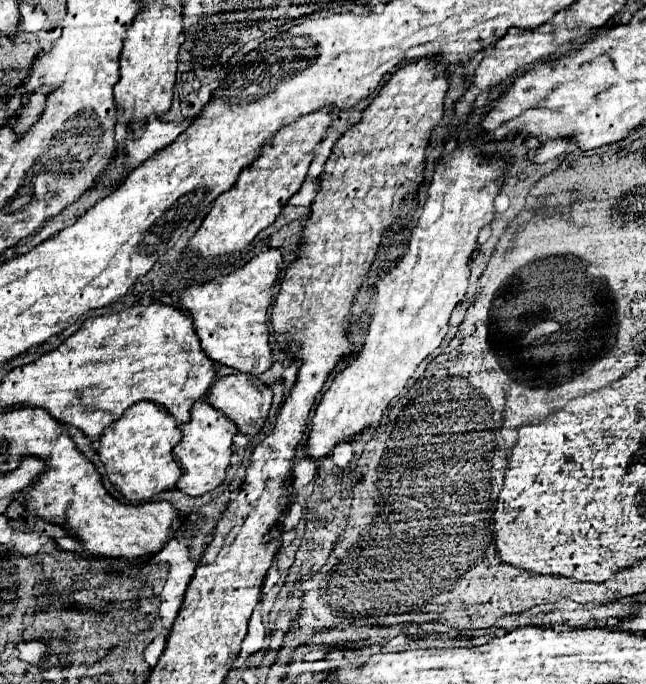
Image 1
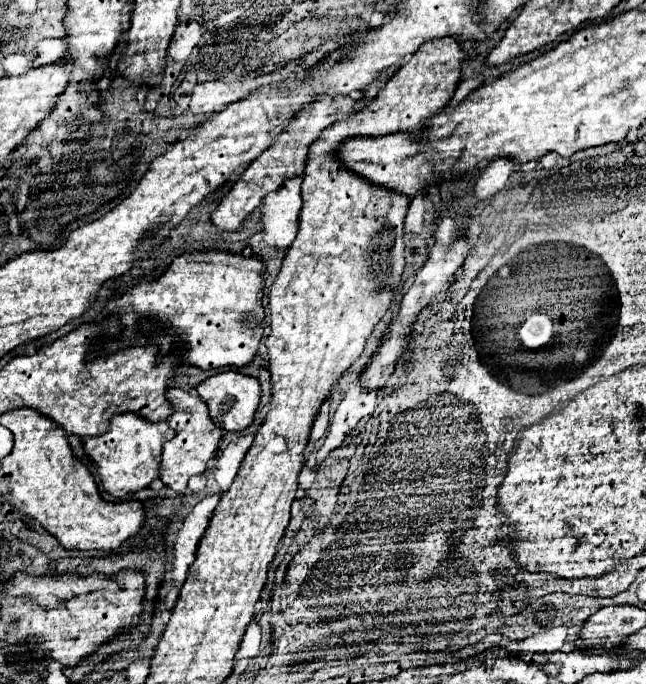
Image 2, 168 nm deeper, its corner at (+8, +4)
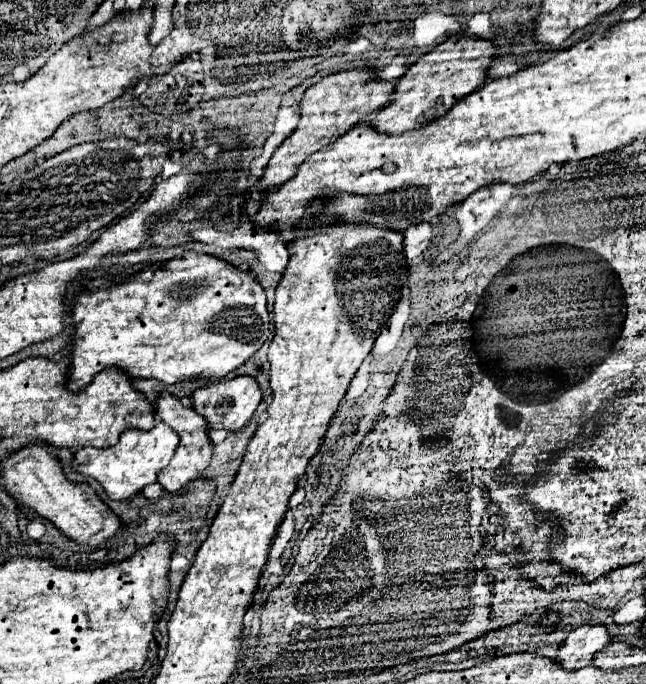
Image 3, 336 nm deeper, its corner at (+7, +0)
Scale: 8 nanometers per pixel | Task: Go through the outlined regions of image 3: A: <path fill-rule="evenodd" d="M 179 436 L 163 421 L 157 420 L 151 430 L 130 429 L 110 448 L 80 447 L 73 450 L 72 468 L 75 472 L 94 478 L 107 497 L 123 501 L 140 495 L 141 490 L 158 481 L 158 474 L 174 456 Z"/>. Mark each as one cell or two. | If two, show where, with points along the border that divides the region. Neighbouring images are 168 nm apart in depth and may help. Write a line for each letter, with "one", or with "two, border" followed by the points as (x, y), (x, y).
A: one

